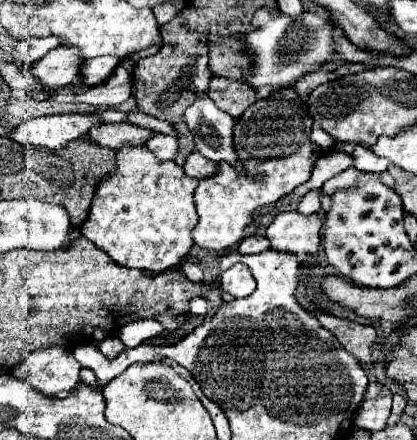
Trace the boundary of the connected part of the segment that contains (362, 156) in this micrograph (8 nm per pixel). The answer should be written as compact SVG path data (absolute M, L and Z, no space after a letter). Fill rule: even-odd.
M356 145L356 151L352 153L354 157L354 167L360 171L374 171L374 173L384 173L390 167L388 159L382 159L378 155L374 155L368 147L364 145Z

